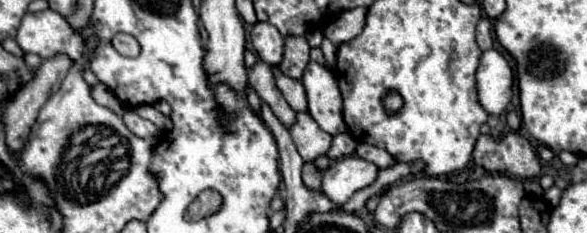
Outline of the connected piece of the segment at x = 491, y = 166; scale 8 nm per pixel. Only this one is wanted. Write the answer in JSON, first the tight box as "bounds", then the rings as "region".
{"bounds":[472,132,540,180],"region":[[[510,132],[504,138],[480,134],[472,158],[490,174],[508,174],[526,180],[540,178],[540,160],[520,132]]]}

